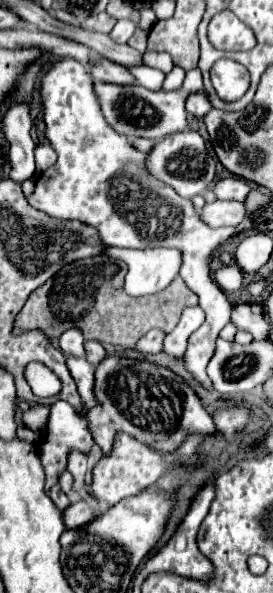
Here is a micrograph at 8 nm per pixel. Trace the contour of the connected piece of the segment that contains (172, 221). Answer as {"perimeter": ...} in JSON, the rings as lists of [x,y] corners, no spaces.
{"perimeter":[[[64,58],[64,60],[56,62],[56,64],[52,64],[52,68],[44,74],[42,86],[40,86],[40,100],[42,100],[42,114],[44,114],[44,122],[46,122],[46,138],[50,140],[50,146],[54,148],[54,152],[58,154],[58,158],[56,158],[56,164],[52,164],[46,172],[42,172],[42,174],[36,178],[36,188],[34,188],[34,192],[28,196],[28,202],[30,202],[34,208],[46,212],[46,214],[52,216],[52,218],[60,218],[60,220],[80,220],[80,222],[84,222],[84,224],[94,226],[94,228],[98,230],[100,240],[102,240],[104,246],[116,246],[116,248],[146,248],[146,246],[148,246],[148,248],[158,248],[158,246],[166,246],[166,248],[176,248],[176,250],[182,252],[180,276],[182,276],[182,280],[188,284],[188,288],[190,288],[192,292],[198,294],[198,298],[200,298],[200,308],[206,312],[204,324],[202,324],[202,326],[190,336],[190,340],[188,340],[188,350],[186,350],[186,354],[184,354],[184,366],[186,366],[186,370],[192,374],[192,378],[194,378],[196,382],[200,382],[206,390],[212,392],[214,388],[212,388],[212,382],[208,380],[206,364],[208,364],[208,360],[210,360],[212,354],[214,354],[214,346],[216,346],[216,338],[218,338],[220,330],[230,322],[232,304],[228,302],[228,298],[224,296],[224,292],[222,292],[216,284],[212,284],[212,278],[210,278],[210,256],[220,248],[222,242],[226,242],[230,236],[234,236],[236,230],[234,230],[234,228],[210,228],[210,226],[206,226],[206,224],[196,216],[196,210],[194,210],[194,206],[192,206],[192,202],[190,202],[188,198],[178,196],[174,188],[170,188],[168,184],[162,184],[160,180],[156,180],[156,178],[146,170],[146,166],[144,166],[144,156],[146,156],[146,154],[134,150],[134,148],[130,146],[130,142],[126,140],[126,136],[122,136],[122,134],[118,134],[118,132],[112,132],[112,128],[104,122],[104,116],[102,116],[102,112],[100,112],[100,104],[98,104],[98,100],[96,100],[96,94],[94,94],[92,84],[94,84],[92,76],[90,76],[90,74],[86,72],[86,68],[84,68],[78,60],[74,60],[74,58]]]}

